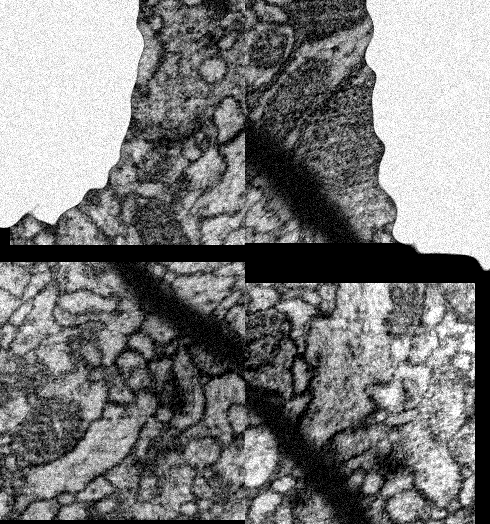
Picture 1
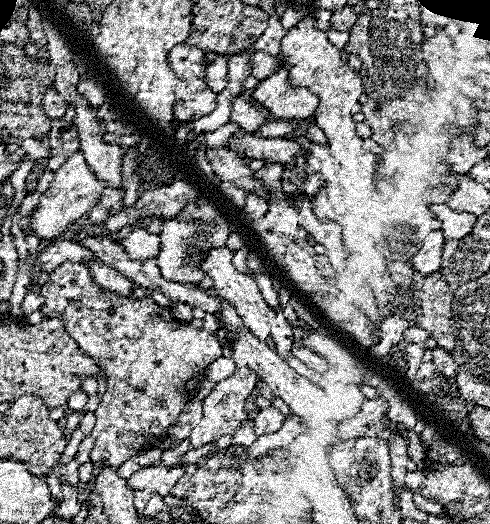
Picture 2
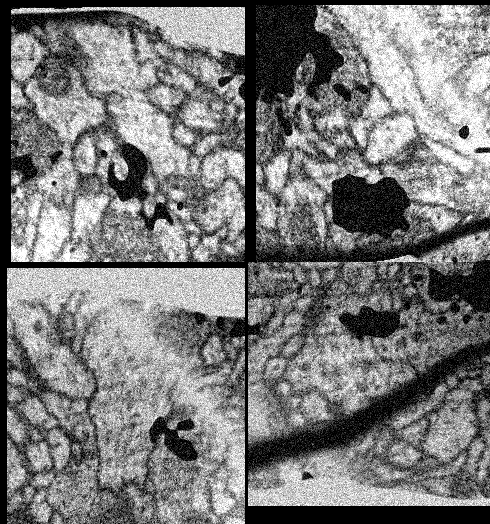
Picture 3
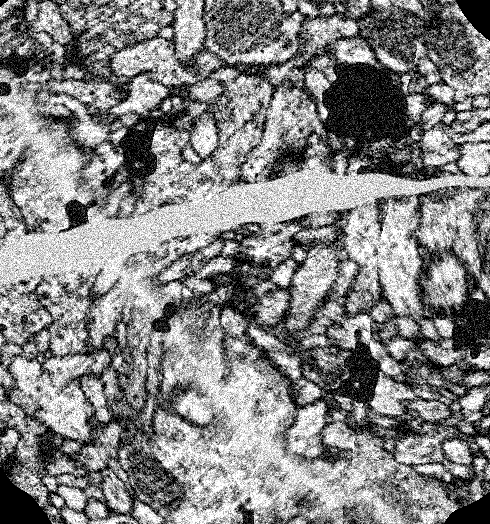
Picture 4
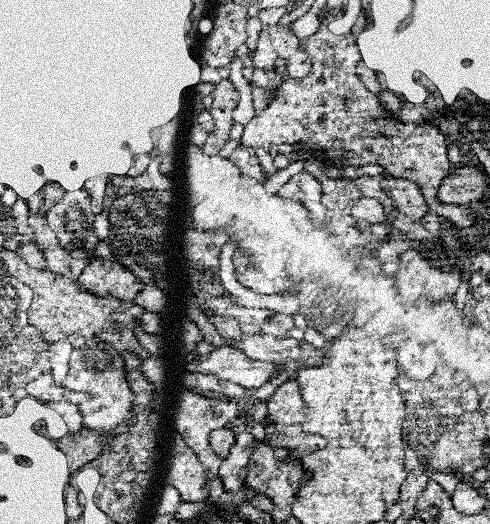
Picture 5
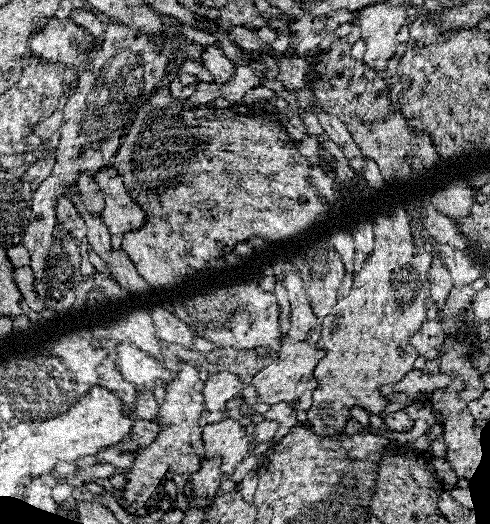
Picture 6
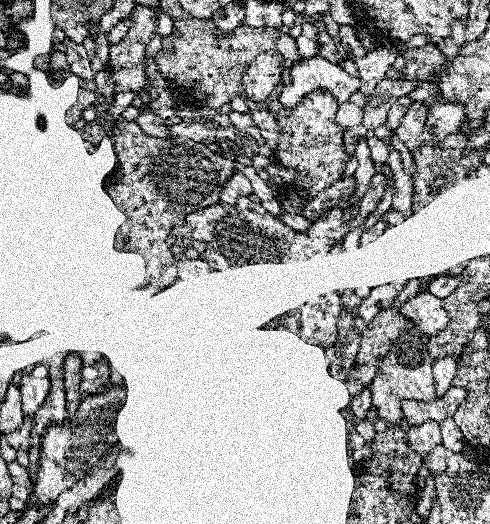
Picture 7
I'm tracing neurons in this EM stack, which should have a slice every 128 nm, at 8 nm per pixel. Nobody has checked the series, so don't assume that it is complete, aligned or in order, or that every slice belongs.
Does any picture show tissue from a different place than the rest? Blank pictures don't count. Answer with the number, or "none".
none

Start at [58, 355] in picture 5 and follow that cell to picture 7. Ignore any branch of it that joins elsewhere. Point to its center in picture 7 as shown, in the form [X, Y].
[445, 369]

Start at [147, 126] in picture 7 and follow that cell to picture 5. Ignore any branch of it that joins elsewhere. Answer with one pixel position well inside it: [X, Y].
[302, 188]

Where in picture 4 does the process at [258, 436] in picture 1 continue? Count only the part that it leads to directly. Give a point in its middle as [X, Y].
[383, 391]

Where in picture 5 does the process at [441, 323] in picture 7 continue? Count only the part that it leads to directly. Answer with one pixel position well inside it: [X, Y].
[102, 277]

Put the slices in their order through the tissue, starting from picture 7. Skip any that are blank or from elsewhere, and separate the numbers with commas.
7, 5, 2, 3, 4, 6, 1

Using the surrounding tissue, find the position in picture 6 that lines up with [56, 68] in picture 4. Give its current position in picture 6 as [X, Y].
[291, 21]

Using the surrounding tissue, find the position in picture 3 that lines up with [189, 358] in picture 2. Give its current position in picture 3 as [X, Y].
[310, 376]

